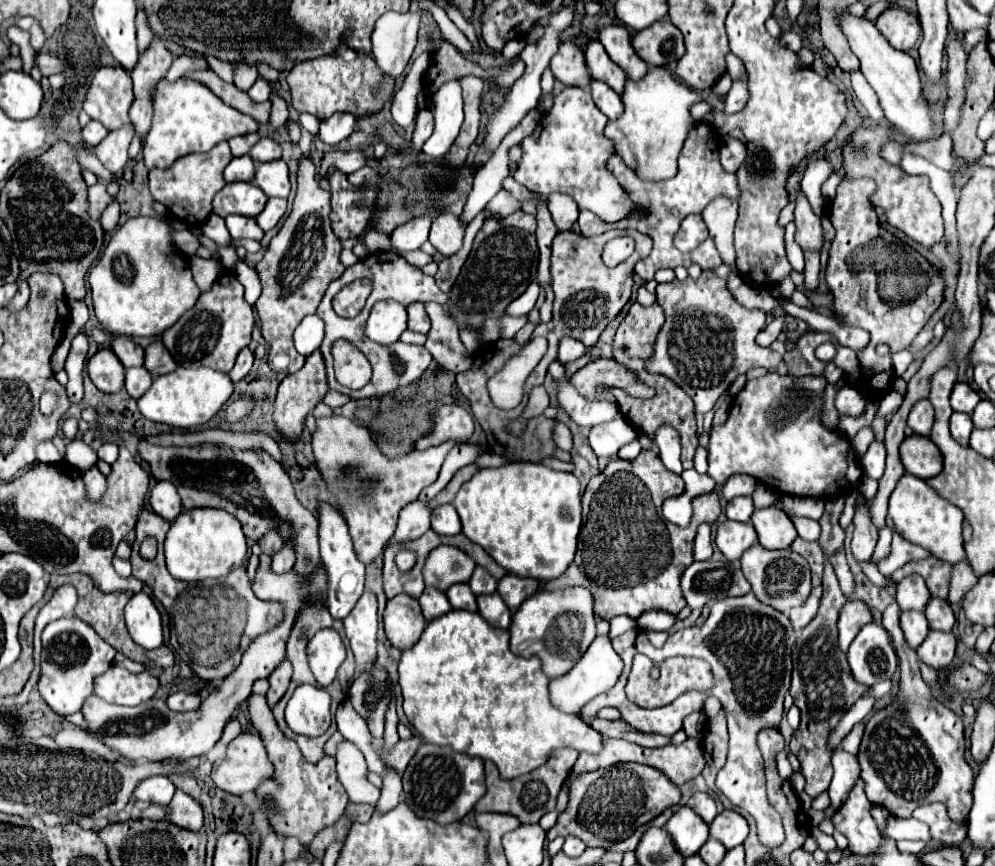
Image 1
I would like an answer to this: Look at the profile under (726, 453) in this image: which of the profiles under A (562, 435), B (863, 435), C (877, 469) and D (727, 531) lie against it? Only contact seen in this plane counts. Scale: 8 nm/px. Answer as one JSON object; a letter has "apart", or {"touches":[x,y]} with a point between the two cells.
{"A":"apart","B":{"touches":[854,451]},"C":{"touches":[861,469]},"D":"apart"}

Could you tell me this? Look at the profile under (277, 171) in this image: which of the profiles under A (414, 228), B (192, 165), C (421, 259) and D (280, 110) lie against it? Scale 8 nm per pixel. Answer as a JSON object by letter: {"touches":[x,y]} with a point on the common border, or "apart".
{"A":"apart","B":"apart","C":"apart","D":"apart"}

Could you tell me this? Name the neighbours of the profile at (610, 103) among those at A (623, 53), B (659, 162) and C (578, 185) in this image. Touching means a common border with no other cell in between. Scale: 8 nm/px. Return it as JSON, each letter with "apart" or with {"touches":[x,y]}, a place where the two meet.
{"A":"apart","B":{"touches":[621,112]},"C":{"touches":[597,106]}}

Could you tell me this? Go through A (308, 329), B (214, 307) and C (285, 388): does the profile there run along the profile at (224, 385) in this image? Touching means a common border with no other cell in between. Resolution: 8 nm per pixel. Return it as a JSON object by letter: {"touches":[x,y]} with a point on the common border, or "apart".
{"A":"apart","B":{"touches":[204,366]},"C":"apart"}

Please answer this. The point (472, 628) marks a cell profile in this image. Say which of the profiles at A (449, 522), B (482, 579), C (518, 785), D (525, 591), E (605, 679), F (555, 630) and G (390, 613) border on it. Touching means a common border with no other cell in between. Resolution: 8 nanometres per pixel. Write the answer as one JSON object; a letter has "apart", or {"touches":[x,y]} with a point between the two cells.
{"A":"apart","B":"apart","C":{"touches":[531,770]},"D":"apart","E":{"touches":[554,705]},"F":{"touches":[527,657]},"G":{"touches":[418,639]}}

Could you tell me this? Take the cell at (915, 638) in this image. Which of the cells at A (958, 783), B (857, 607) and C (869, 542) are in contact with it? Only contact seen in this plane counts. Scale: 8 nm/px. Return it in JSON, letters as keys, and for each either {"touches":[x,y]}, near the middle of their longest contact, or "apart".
{"A":{"touches":[903,634]},"B":"apart","C":"apart"}

